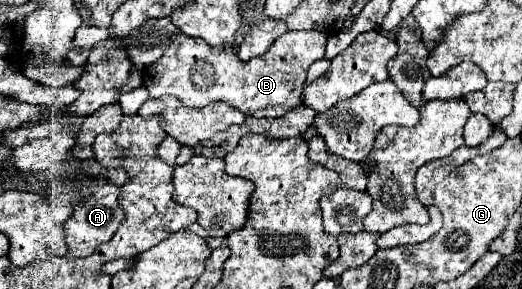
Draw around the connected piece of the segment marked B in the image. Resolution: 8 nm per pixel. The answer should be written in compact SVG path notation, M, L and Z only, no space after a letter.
M286 31L266 53L242 61L234 47L218 49L198 37L178 33L164 51L164 57L142 71L144 85L150 97L174 95L188 107L224 101L252 117L282 117L288 109L300 105L306 71L314 61L324 57L326 39L328 35L322 31Z

